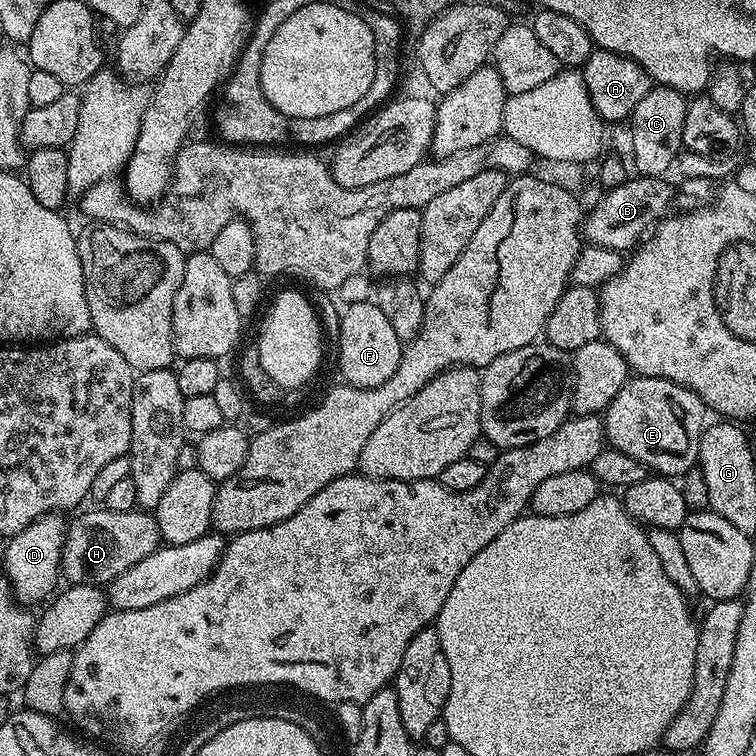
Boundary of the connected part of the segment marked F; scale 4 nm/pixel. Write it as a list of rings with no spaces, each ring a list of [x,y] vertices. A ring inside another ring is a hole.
[[[358,302],[347,305],[340,316],[340,372],[343,383],[353,388],[382,386],[386,378],[398,370],[402,342],[390,326],[390,318],[382,314],[375,302]]]

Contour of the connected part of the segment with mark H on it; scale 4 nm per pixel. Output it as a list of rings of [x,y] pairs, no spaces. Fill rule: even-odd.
[[[96,506],[93,512],[81,511],[76,521],[71,521],[64,545],[64,557],[60,560],[63,579],[69,585],[111,584],[122,570],[130,570],[142,562],[146,554],[154,554],[162,541],[156,530],[156,518],[151,511],[115,512],[103,506]]]

